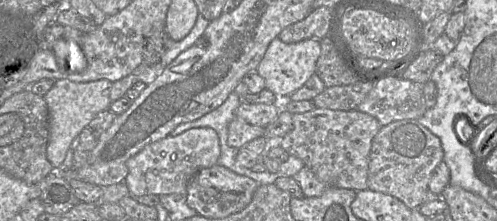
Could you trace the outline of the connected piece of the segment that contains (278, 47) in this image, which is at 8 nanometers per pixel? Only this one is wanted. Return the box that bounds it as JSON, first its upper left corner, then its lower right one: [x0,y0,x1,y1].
[256,37,320,97]

